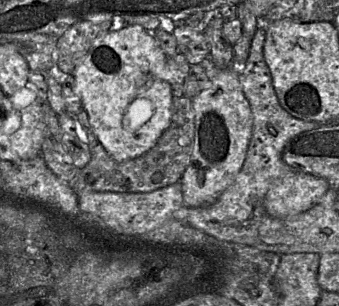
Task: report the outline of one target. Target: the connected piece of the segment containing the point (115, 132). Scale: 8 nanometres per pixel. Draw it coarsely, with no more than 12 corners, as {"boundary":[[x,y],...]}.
{"boundary":[[142,26],[72,73],[98,142],[143,155],[168,128],[167,58]]}

